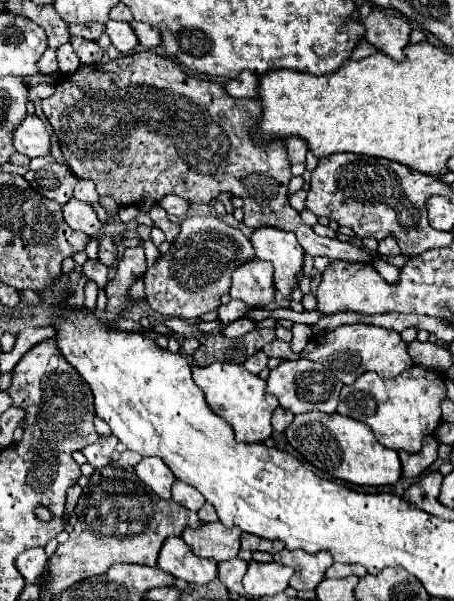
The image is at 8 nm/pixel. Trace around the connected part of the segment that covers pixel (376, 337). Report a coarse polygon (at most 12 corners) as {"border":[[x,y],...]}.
{"border":[[369,324],[313,336],[301,358],[343,384],[413,366],[397,332]]}

